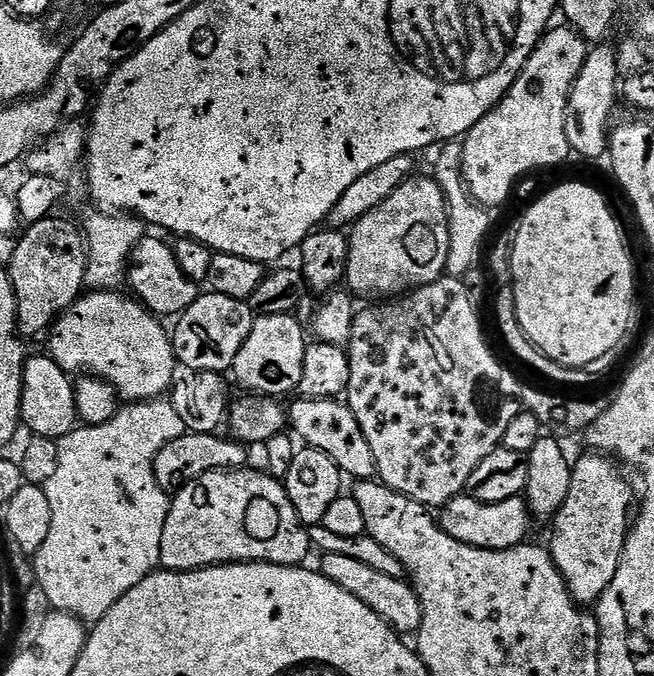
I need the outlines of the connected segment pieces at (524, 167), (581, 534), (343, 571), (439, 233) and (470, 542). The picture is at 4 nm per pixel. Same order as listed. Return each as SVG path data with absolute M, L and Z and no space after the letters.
M571 26L564 28L549 27L540 37L540 43L530 54L518 78L510 86L510 90L500 102L483 116L463 137L464 161L460 169L464 175L464 184L468 193L489 210L496 210L512 196L512 187L519 176L532 172L535 168L552 168L570 156L572 147L566 138L566 106L570 98L570 90L586 62L590 48L583 36Z
M588 455L592 456L584 456L572 464L566 502L562 502L550 520L552 561L558 566L570 594L581 606L599 604L610 582L614 582L614 574L618 574L618 562L622 562L628 529L634 523L632 484L624 477L625 469L607 455Z
M326 552L322 559L324 561L318 564L319 571L330 578L334 586L342 586L342 590L354 594L354 598L366 602L366 606L370 606L394 631L401 634L415 634L420 631L424 617L422 602L407 579L390 578L371 566L366 566L366 562L358 562L358 558L345 558L343 554Z
M416 179L405 180L386 202L351 225L346 284L357 297L396 298L445 275L448 207L435 179Z
M461 494L444 505L438 519L446 534L450 534L450 538L458 538L458 542L466 542L466 546L486 550L510 550L529 539L528 531L532 528L534 516L524 496L506 498L506 502L487 504L478 502L473 496Z

